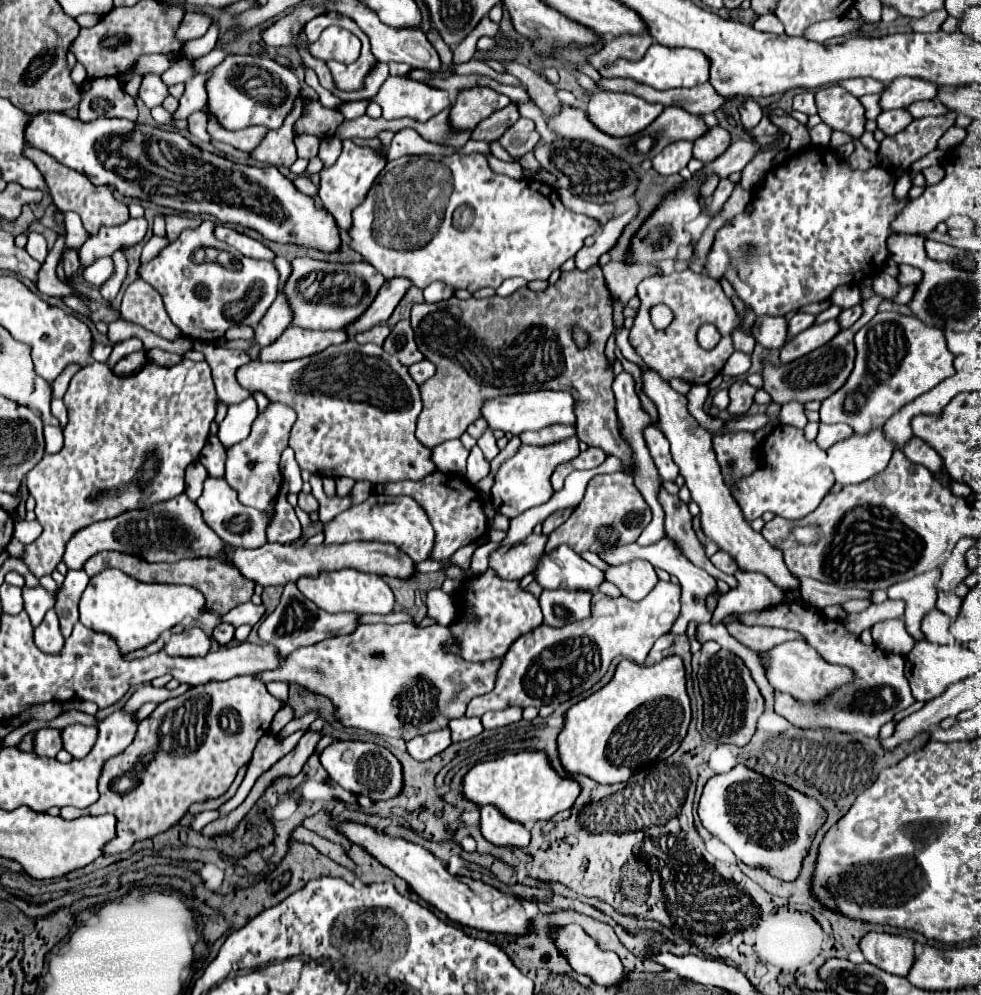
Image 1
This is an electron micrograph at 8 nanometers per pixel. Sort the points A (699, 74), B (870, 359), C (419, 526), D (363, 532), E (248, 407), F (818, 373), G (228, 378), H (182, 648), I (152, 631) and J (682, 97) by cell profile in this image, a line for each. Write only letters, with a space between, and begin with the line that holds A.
A
B
C D
E
F
G
H
I
J

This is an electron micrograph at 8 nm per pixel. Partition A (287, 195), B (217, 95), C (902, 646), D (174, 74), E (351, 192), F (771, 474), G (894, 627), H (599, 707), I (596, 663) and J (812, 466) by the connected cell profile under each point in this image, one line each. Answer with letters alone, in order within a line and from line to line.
A
B
C G
D
E
F J
H
I

